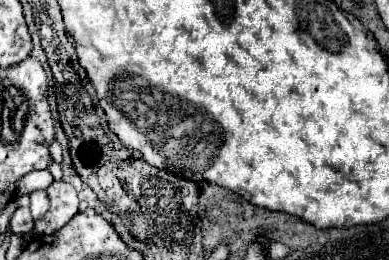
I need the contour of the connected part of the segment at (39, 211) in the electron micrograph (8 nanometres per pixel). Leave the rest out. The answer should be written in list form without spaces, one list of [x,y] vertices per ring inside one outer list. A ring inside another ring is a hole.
[[[36,190],[30,194],[30,210],[32,210],[32,218],[42,218],[48,212],[46,190]]]

